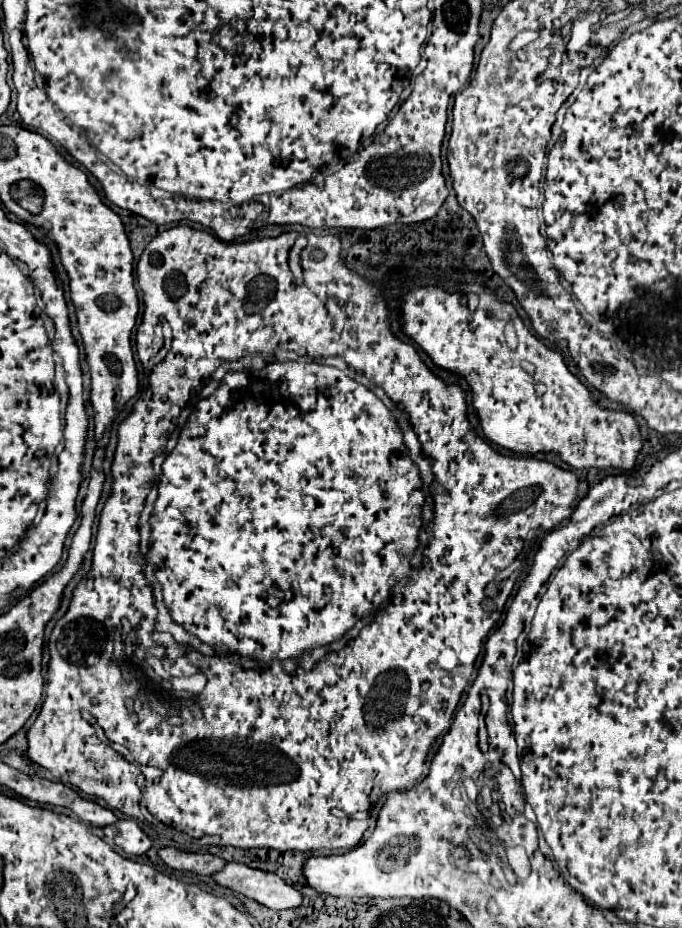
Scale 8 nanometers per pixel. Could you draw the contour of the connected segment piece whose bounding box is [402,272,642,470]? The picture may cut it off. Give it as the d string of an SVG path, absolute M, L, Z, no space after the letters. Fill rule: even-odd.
M466 272L464 286L456 290L442 290L436 286L416 288L404 296L402 304L402 328L414 338L422 350L440 368L458 372L466 378L472 388L472 404L478 412L484 434L494 442L512 452L556 452L572 468L624 468L630 470L642 448L640 430L630 412L606 410L592 402L588 388L566 368L562 354L544 346L530 330L522 324L512 304L496 300L490 290L484 290L478 274ZM466 294L478 294L480 304L474 312L468 310ZM536 386L546 386L544 394L536 392Z

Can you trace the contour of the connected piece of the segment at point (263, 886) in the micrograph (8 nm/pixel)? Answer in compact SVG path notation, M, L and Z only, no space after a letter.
M230 862L212 878L220 886L226 886L248 898L254 898L256 902L274 910L296 908L302 902L302 894L292 884L284 882L274 872L256 870L246 864Z

